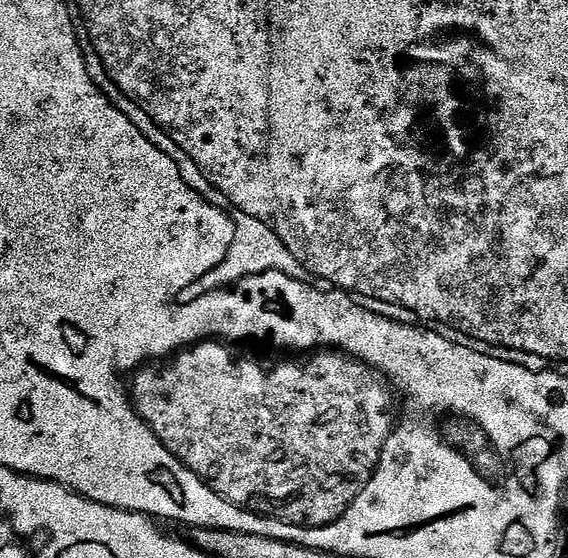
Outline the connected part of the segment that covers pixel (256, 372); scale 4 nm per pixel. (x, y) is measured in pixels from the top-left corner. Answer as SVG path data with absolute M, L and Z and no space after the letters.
M202 341L194 343L174 354L168 361L156 365L142 365L132 372L131 402L133 410L141 420L155 433L155 437L169 450L171 457L179 461L186 474L197 479L201 488L211 489L211 493L229 500L233 511L241 511L245 515L253 515L253 519L266 519L268 523L281 523L281 527L297 527L304 529L323 529L324 526L340 522L343 513L347 513L350 504L360 496L367 483L375 478L375 472L382 460L383 445L393 432L393 398L387 380L380 371L375 371L360 359L344 354L336 349L321 349L310 354L306 363L277 363L274 367L264 367L253 359L237 359L232 346L221 341Z

